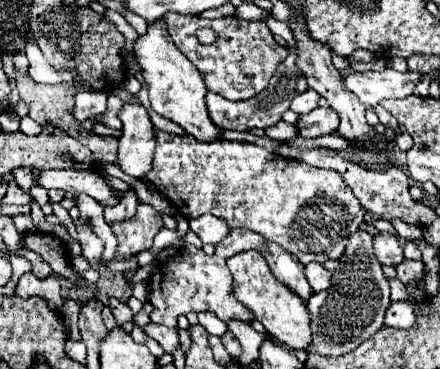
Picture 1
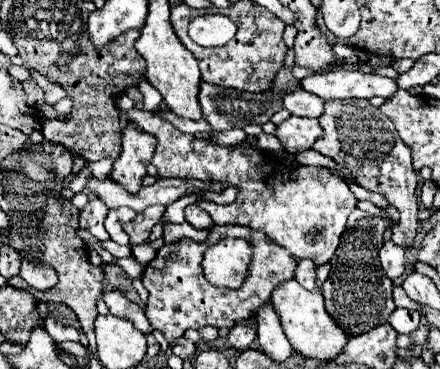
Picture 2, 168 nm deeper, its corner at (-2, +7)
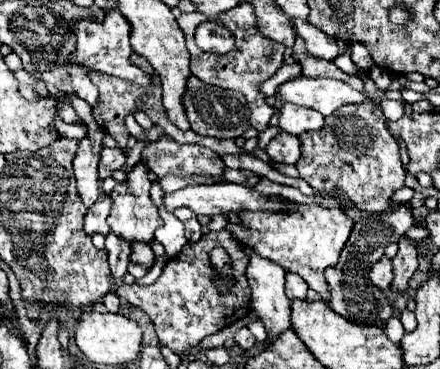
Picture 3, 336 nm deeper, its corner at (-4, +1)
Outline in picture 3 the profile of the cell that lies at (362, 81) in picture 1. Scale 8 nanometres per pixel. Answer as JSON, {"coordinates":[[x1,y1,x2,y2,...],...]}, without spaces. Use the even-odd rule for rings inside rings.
{"coordinates":[[299,76,281,84,279,96,283,102,315,108,325,116,333,114,339,106,361,104,365,100,363,92,349,88,341,80,305,78,305,76]]}

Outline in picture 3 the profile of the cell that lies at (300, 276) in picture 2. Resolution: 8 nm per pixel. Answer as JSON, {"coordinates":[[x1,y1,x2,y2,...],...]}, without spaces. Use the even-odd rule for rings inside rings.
{"coordinates":[[287,274,287,284,285,284,285,294,289,298,305,298,307,296,307,282,299,274]]}

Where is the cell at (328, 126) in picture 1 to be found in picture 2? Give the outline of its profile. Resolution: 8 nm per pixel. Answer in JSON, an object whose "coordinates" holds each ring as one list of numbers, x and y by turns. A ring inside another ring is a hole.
{"coordinates":[[299,116,287,118,275,130,277,140,281,142,283,150,289,154,309,150,313,142,319,138,319,134,321,134,321,126,315,118,299,118]]}

